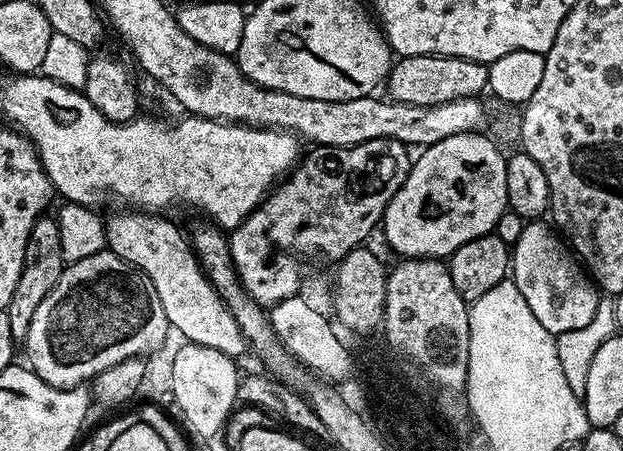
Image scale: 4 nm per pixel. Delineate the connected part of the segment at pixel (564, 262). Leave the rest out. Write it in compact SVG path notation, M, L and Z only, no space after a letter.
M545 219L523 223L520 238L512 246L512 279L520 294L524 294L532 314L536 314L536 319L539 320L540 326L544 326L544 330L555 334L580 330L580 326L592 322L592 314L596 314L600 299L599 289L584 271L573 251L564 243L563 237Z

